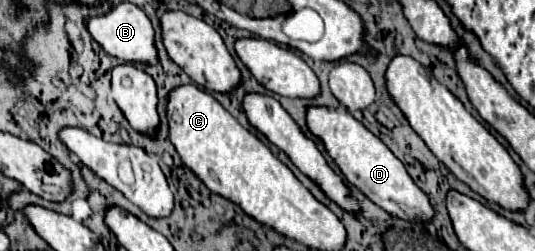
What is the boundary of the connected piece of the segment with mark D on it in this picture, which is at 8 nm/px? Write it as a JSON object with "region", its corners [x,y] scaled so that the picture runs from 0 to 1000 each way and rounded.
{"region":[[[583,426],[576,434],[572,482],[576,482],[576,514],[606,562],[609,602],[636,665],[647,729],[677,761],[692,801],[699,801],[707,825],[714,825],[718,841],[725,841],[729,857],[744,873],[807,880],[811,833],[804,817],[804,793],[763,697],[755,649],[699,530],[692,530],[673,482],[665,482],[654,450],[639,434]]]}

